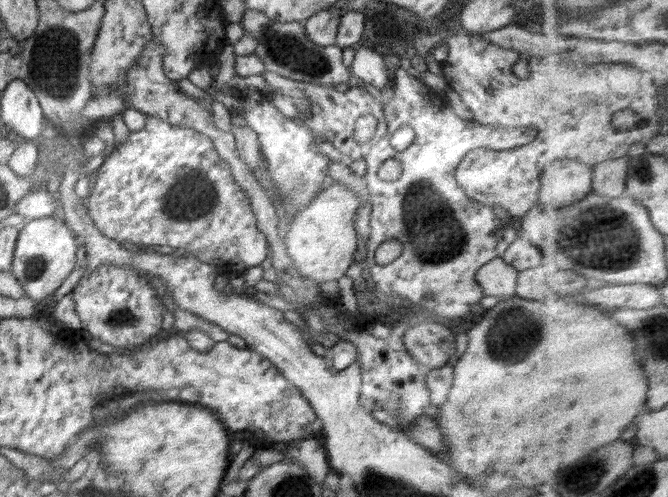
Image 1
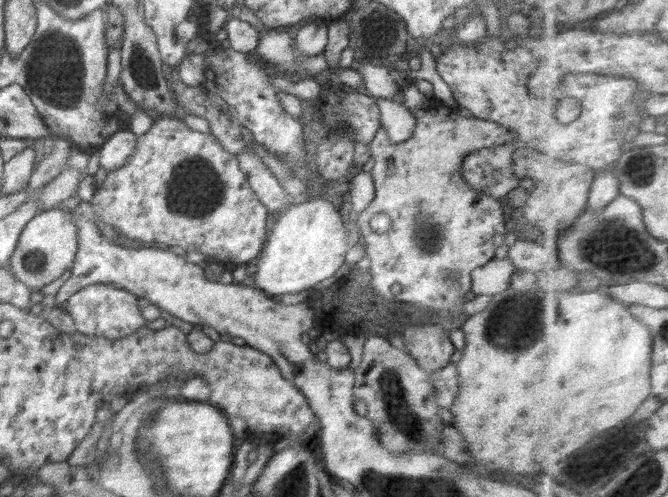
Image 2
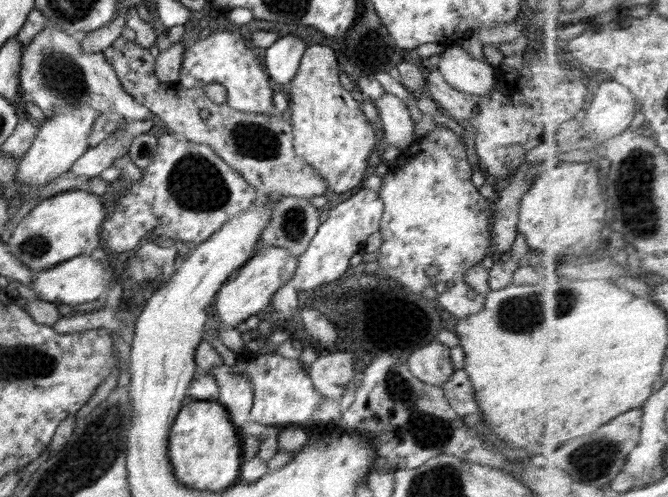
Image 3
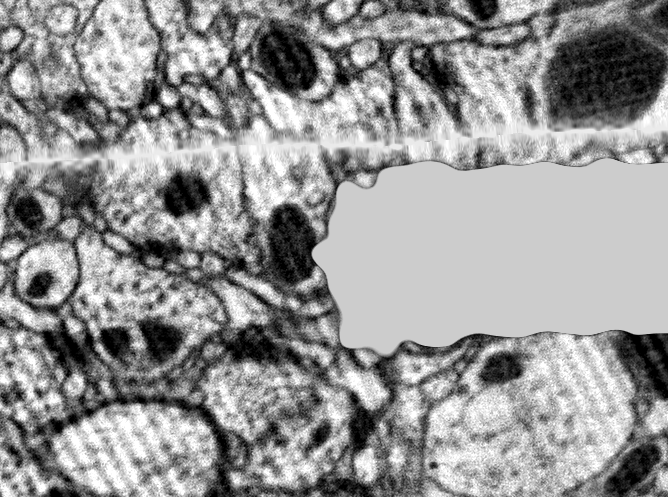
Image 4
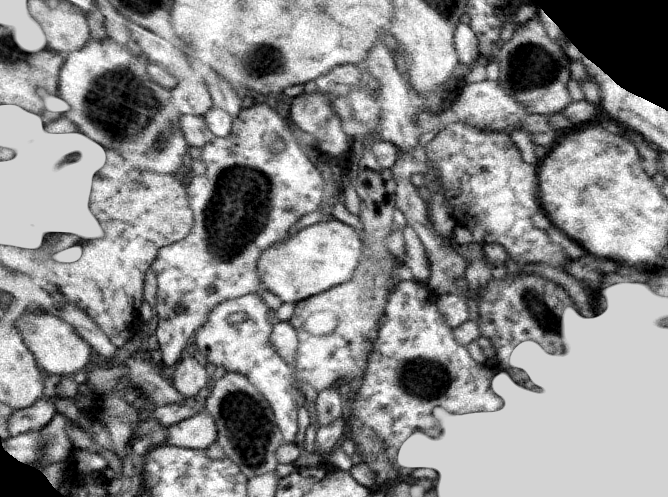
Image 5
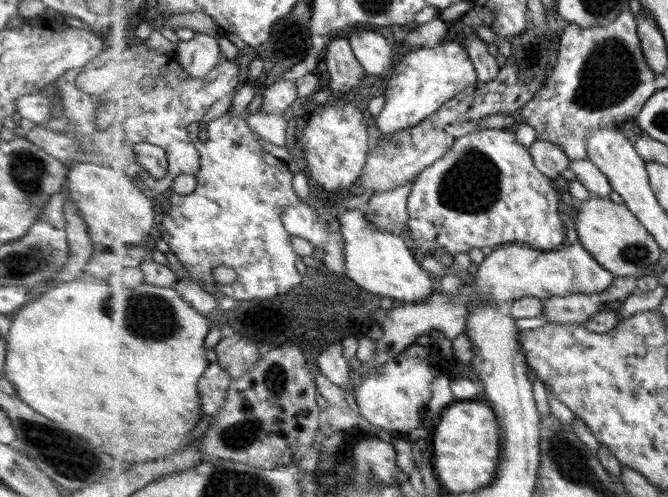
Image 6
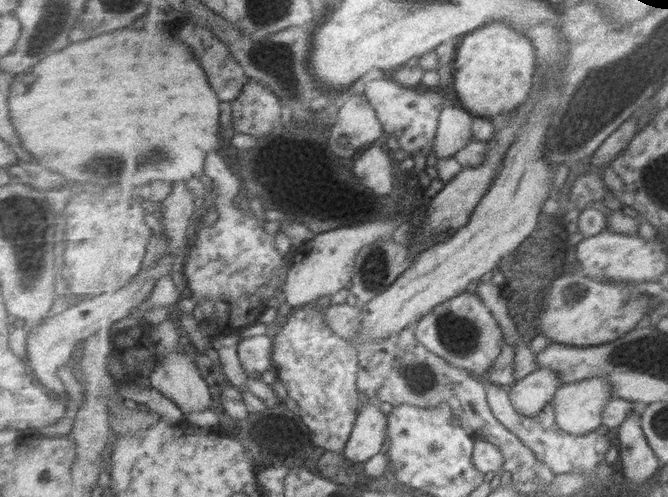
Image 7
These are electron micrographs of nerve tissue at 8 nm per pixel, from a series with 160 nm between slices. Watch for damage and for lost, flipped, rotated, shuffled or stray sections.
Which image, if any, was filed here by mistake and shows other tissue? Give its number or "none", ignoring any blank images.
none

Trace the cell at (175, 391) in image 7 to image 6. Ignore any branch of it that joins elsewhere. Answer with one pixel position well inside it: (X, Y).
(199, 56)

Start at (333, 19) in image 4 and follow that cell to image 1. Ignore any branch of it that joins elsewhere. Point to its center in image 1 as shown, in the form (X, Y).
(322, 28)

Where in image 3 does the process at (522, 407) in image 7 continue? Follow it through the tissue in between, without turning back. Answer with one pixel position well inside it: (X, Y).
(102, 156)

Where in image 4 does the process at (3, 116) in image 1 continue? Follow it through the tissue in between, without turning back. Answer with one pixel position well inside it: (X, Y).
(23, 82)

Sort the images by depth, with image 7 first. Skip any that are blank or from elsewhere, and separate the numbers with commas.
7, 3, 6, 2, 1, 5, 4

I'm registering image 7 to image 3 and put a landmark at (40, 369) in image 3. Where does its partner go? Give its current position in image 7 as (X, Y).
(643, 176)

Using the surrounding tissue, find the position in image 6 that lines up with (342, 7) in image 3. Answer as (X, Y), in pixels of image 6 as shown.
(325, 7)

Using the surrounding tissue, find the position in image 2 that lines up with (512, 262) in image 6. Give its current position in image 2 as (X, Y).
(155, 262)

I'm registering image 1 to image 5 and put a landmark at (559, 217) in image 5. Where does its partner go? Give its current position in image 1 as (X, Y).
(175, 411)

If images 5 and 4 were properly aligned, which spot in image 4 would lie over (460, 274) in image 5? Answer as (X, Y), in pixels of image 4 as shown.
(226, 304)

